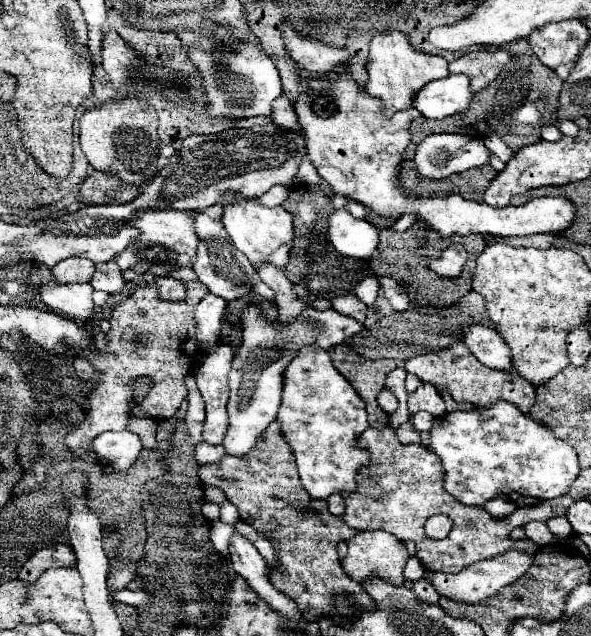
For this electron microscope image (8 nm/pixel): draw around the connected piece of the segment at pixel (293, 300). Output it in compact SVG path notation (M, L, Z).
M267 266L267 268L259 268L259 276L275 292L275 302L279 310L275 322L291 324L307 308L307 302L297 296L295 286L287 280L285 272L275 272L275 268Z

